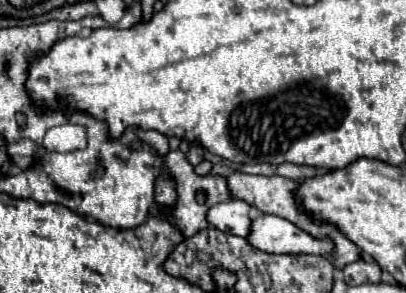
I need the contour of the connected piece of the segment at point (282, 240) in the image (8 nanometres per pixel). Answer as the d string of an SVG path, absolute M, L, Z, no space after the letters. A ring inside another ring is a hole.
M256 216L252 218L248 244L256 250L270 254L330 254L330 240L316 240L302 232L294 224L278 216Z

